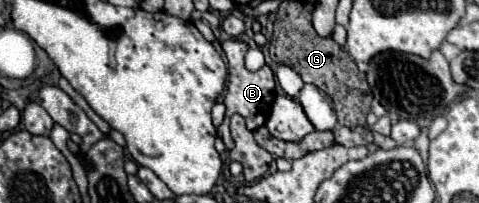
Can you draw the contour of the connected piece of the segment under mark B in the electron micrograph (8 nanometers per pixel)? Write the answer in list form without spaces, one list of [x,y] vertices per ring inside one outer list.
[[[227,39],[223,43],[223,51],[227,55],[227,67],[229,67],[229,85],[227,85],[227,95],[223,99],[223,103],[227,105],[227,113],[225,113],[225,119],[219,125],[217,133],[223,137],[225,147],[233,149],[233,139],[231,139],[231,133],[229,133],[229,119],[231,119],[231,115],[239,113],[245,119],[249,131],[255,131],[261,125],[265,125],[265,121],[269,117],[269,111],[271,111],[271,105],[275,101],[275,79],[273,79],[273,71],[271,71],[269,65],[263,65],[255,73],[245,67],[245,53],[247,53],[247,43],[245,41],[241,41],[241,39]]]

